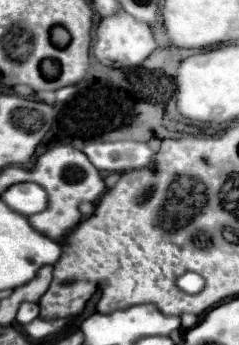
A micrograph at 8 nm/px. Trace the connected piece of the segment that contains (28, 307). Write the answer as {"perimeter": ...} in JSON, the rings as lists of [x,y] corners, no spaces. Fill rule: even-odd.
{"perimeter":[[[22,303],[18,309],[18,315],[16,315],[16,323],[24,325],[36,317],[38,317],[38,303]]]}

